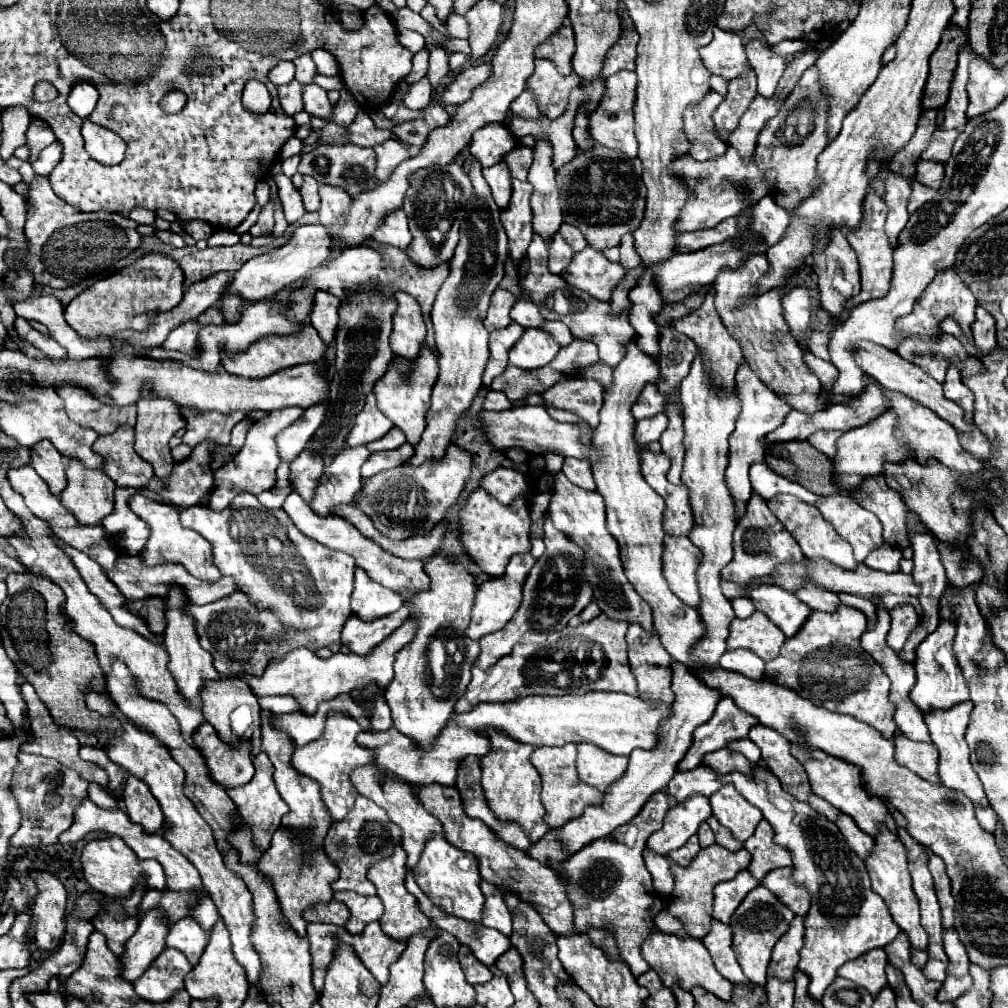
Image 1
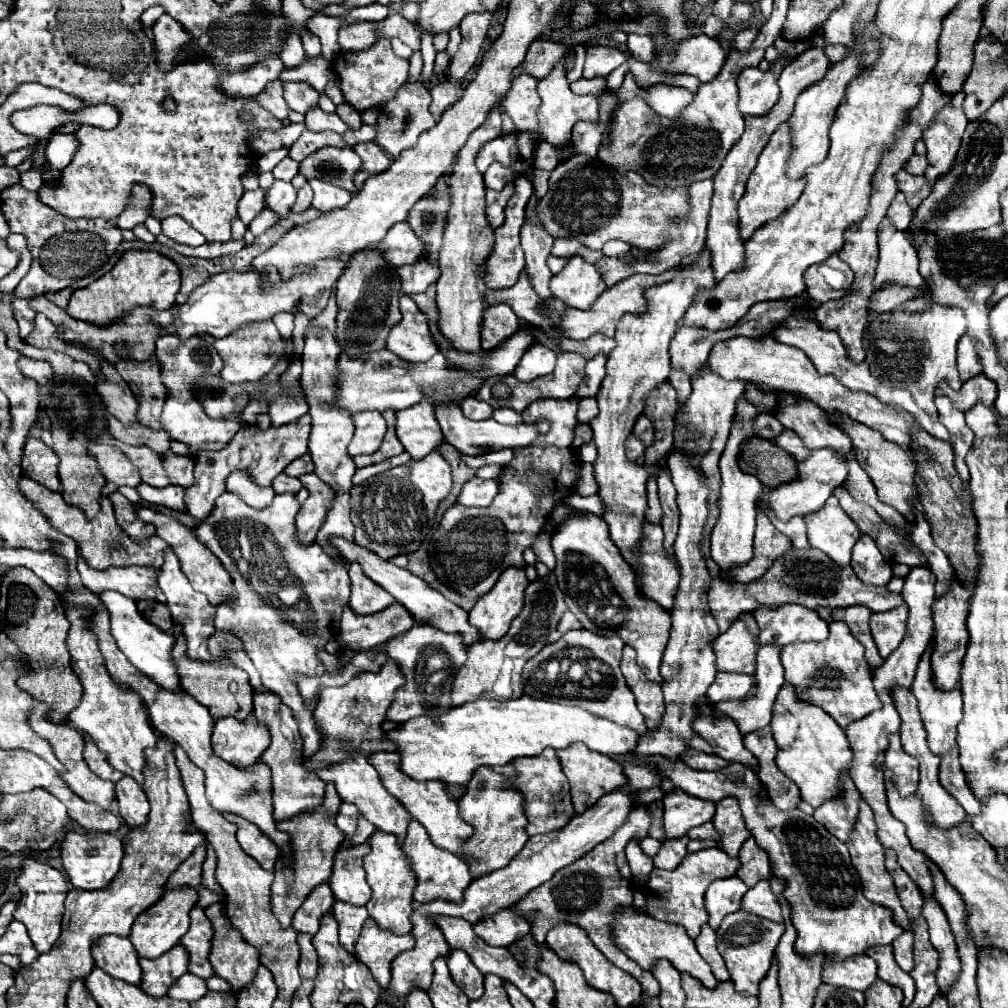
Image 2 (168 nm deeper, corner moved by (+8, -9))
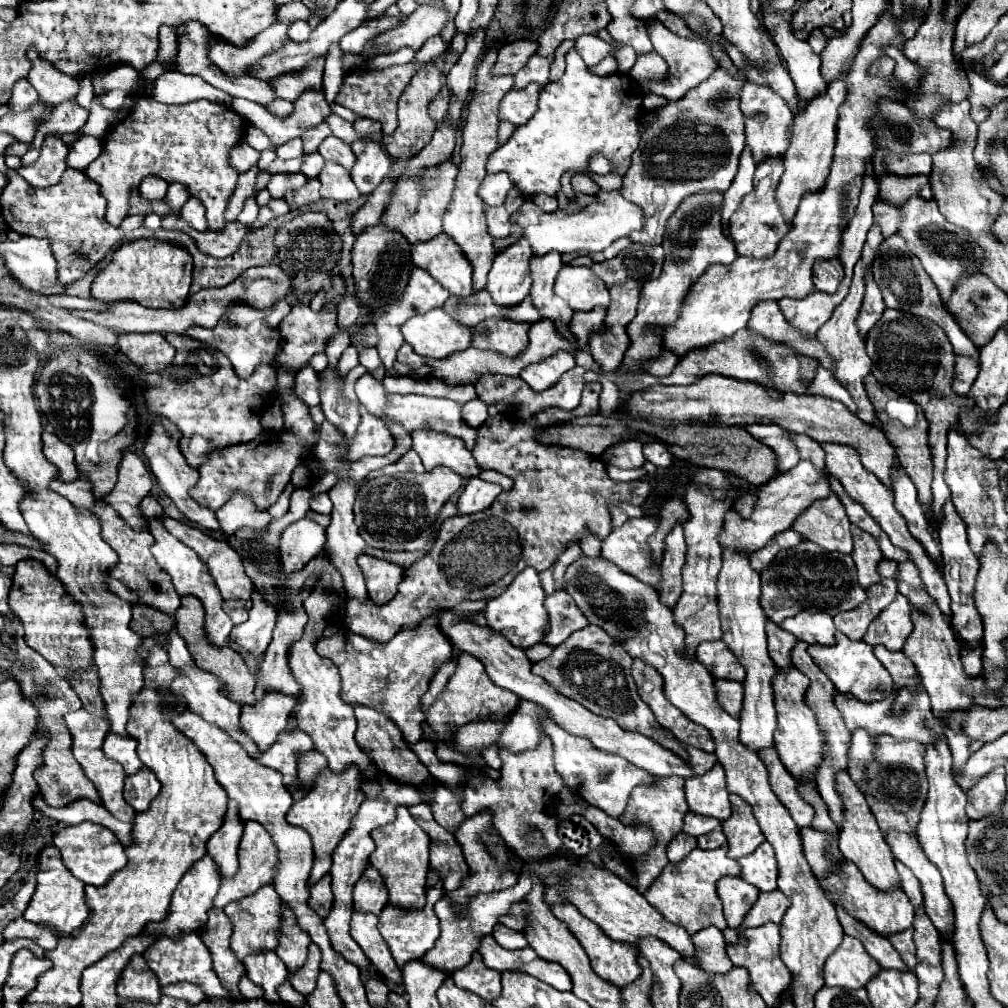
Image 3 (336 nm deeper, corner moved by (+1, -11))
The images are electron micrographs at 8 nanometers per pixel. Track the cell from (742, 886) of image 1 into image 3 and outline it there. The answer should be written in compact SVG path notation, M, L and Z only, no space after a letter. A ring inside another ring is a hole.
M726 876L726 878L720 878L718 880L718 896L724 904L724 916L728 920L728 926L730 928L738 928L750 906L754 906L756 898L758 898L760 890L756 890L756 886L744 882L742 878L732 878L732 876Z

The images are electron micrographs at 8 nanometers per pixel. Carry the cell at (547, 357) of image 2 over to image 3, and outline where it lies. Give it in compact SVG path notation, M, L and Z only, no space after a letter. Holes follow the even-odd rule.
M558 350L556 354L532 364L532 366L526 366L522 372L520 372L520 378L534 390L534 392L542 392L550 386L554 386L558 382L558 378L572 370L576 366L576 360L574 360L574 354L572 352L566 352L566 350Z

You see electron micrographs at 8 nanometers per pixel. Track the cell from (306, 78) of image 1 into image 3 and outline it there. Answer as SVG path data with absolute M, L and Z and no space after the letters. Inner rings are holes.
M296 20L296 22L292 22L292 26L288 28L288 36L290 36L292 40L296 40L296 42L304 42L304 40L308 38L308 34L310 34L310 26L308 26L308 22L304 22L304 20Z

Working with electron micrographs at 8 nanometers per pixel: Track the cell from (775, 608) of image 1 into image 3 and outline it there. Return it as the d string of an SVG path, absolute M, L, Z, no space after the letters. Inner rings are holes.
M800 612L792 618L786 618L780 624L784 630L792 632L798 640L804 640L808 644L820 644L820 646L832 646L834 644L834 620L832 616L818 612Z

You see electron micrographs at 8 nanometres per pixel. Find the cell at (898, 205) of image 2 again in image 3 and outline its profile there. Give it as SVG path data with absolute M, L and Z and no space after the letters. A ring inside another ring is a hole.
M876 202L872 212L874 212L874 222L880 226L884 238L888 238L894 232L898 232L898 224L902 222L902 212L894 204L890 204L890 202Z

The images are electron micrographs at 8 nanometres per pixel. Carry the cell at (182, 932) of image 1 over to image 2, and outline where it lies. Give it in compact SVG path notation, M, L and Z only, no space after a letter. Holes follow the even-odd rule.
M193 908L189 916L191 916L191 926L187 934L181 936L179 944L185 946L185 950L189 952L189 972L201 978L209 978L213 976L213 968L209 964L213 928L201 908Z

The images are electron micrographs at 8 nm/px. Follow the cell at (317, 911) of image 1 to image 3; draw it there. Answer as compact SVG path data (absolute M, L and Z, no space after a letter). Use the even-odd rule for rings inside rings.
M326 874L324 878L320 878L320 882L316 886L312 886L310 894L312 894L310 896L310 906L324 918L330 912L332 900L334 900L332 890L330 890L330 876Z

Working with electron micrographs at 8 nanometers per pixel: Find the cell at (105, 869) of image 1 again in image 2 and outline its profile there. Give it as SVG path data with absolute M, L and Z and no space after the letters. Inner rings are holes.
M67 832L61 844L61 862L69 876L69 882L79 890L103 890L111 884L115 874L119 872L123 860L123 842L117 834L99 834L99 832Z

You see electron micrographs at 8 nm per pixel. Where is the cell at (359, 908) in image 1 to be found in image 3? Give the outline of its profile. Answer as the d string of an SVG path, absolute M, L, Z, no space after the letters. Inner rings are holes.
M354 912L352 914L352 922L350 922L350 934L360 944L360 948L366 954L366 958L376 966L378 972L382 972L388 980L404 986L402 970L396 966L396 962L394 962L384 938L380 938L378 916Z

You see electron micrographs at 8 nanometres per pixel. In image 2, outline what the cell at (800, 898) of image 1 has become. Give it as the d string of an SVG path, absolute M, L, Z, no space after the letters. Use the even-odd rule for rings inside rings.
M761 880L759 884L755 884L753 888L747 890L747 894L743 896L743 910L757 914L761 918L769 918L773 922L783 922L783 906L779 902L779 898L773 894L771 884L767 880Z

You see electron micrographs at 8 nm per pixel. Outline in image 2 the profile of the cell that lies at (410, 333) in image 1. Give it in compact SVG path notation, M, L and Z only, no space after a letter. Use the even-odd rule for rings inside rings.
M401 296L401 322L397 322L387 338L387 350L403 360L425 362L437 354L437 344L429 336L427 318L419 312L409 296Z

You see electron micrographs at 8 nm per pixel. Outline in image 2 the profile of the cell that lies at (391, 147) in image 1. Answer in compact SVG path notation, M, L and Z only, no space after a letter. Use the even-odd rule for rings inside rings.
M375 142L357 144L353 150L355 150L355 152L361 156L361 160L363 160L361 172L353 178L355 184L357 184L357 188L361 188L363 182L365 182L369 176L375 176L375 174L385 172L385 170L389 168L389 164L391 164L391 158L387 156L387 152L385 152L381 146L377 146Z

